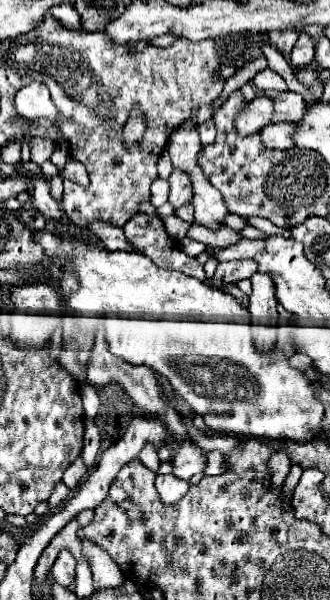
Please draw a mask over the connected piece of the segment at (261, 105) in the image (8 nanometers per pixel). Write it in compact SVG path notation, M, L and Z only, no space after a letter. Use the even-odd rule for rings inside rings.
M256 96L252 102L248 102L248 108L238 114L236 118L236 130L240 136L258 132L260 128L268 126L272 122L272 98Z

